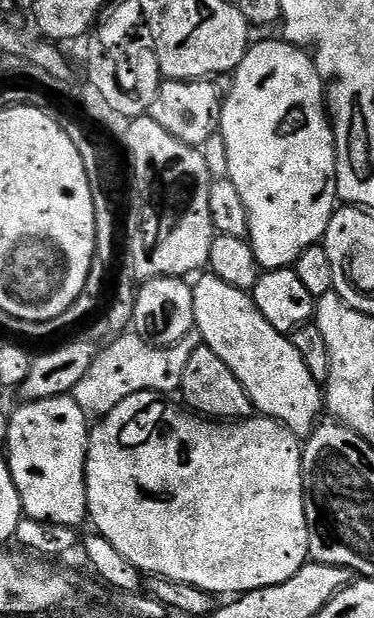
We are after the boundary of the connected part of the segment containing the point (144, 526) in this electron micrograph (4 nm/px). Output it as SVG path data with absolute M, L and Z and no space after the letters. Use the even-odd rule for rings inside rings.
M157 391L132 393L132 397L124 397L124 401L120 401L120 405L116 405L116 409L112 409L112 413L108 413L91 430L90 445L86 448L86 509L89 522L94 522L93 530L147 576L192 585L215 597L237 597L248 591L288 581L308 562L310 553L306 494L302 488L303 444L299 436L293 435L275 419L251 417L241 421L207 421L170 401Z

